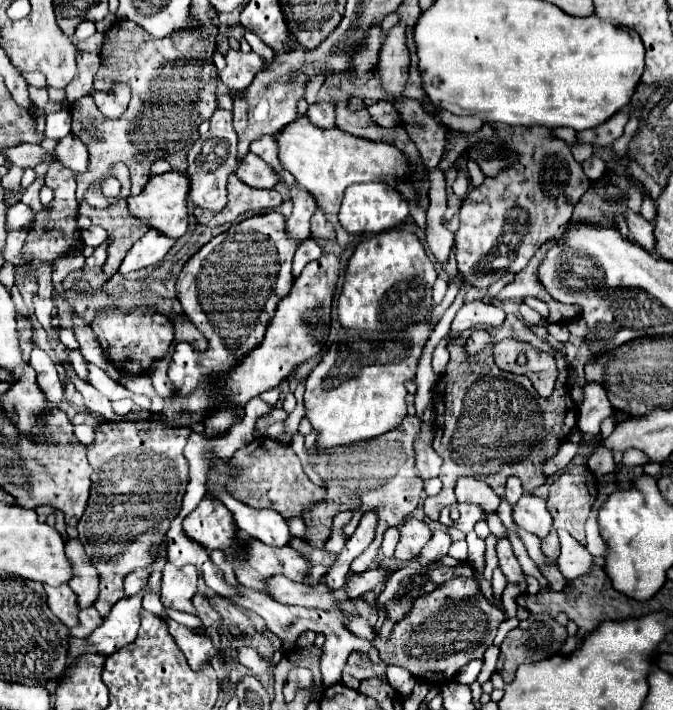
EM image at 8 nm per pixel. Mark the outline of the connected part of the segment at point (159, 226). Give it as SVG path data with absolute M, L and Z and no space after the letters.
M165 172L151 176L143 192L127 200L129 214L141 224L161 232L163 236L177 240L187 232L187 192L189 192L189 180L179 172Z

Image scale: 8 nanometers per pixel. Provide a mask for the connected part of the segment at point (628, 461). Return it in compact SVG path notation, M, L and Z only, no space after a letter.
M629 448L623 454L623 464L625 466L637 466L637 464L647 464L647 462L649 462L649 458L641 450L637 450L637 448Z

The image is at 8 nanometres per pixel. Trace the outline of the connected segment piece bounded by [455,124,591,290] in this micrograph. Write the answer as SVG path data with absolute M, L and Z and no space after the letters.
M497 124L497 130L507 148L515 148L519 152L519 166L515 164L509 170L503 170L497 178L485 178L479 188L469 190L459 210L461 226L455 232L457 270L463 278L463 284L477 290L487 290L509 272L521 272L541 244L545 244L549 238L561 236L575 204L591 186L591 180L585 176L581 164L575 162L571 148L563 140L555 138L551 134L551 128L505 128L505 124Z

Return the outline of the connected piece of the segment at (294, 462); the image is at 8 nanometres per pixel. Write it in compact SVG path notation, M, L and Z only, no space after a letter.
M269 436L255 438L251 444L239 448L233 454L233 464L241 468L237 476L215 476L211 472L207 476L207 482L217 482L225 486L237 500L241 500L251 508L257 508L257 510L267 508L267 510L277 510L285 518L293 518L293 516L301 518L305 510L311 510L315 504L319 504L325 498L325 488L315 486L307 478L291 444L279 442L275 438L269 438Z

